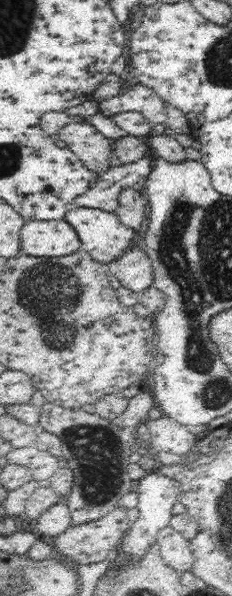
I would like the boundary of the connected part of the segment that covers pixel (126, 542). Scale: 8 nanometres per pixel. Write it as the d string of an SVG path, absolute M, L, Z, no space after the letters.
M160 467L147 472L146 476L137 480L136 485L138 517L131 522L129 534L121 540L123 543L123 546L121 546L122 555L126 554L126 556L143 554L147 548L151 548L151 545L156 543L158 532L163 527L172 525L174 518L173 506L177 502L177 496L182 493L182 484L173 479L173 477L167 476Z

